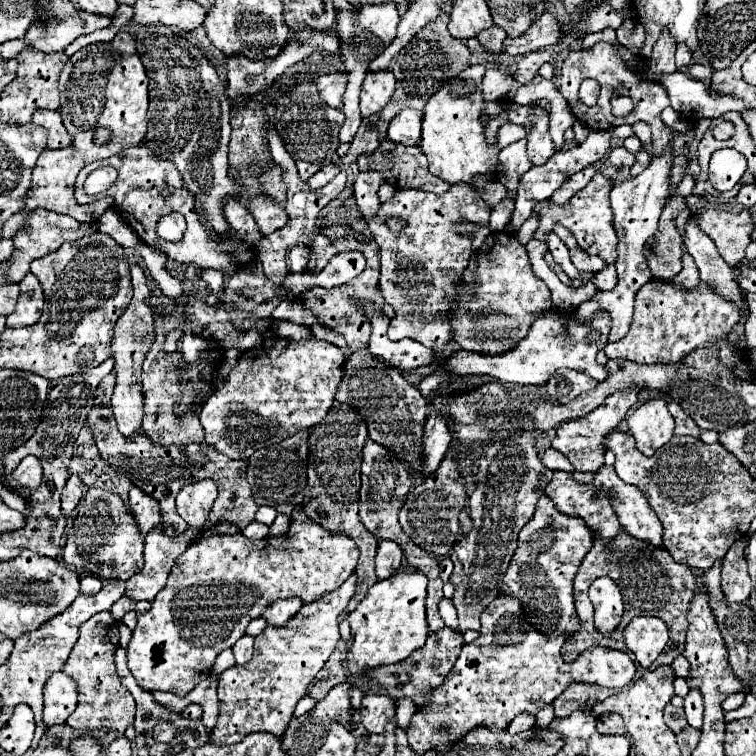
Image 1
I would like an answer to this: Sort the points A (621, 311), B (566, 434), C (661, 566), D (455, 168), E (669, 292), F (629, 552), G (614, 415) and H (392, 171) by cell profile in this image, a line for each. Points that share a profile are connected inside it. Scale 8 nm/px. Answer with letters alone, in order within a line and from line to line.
A
B G
C F
D
E
H

